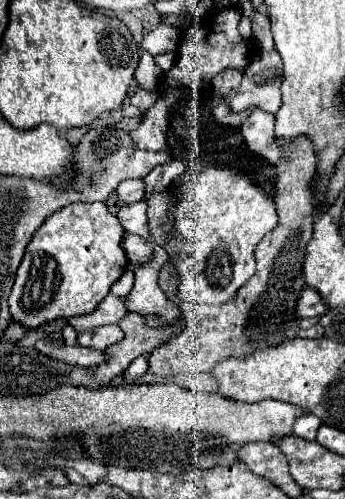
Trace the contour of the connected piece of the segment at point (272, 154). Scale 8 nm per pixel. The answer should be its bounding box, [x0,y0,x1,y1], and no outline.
[241,108,279,164]

